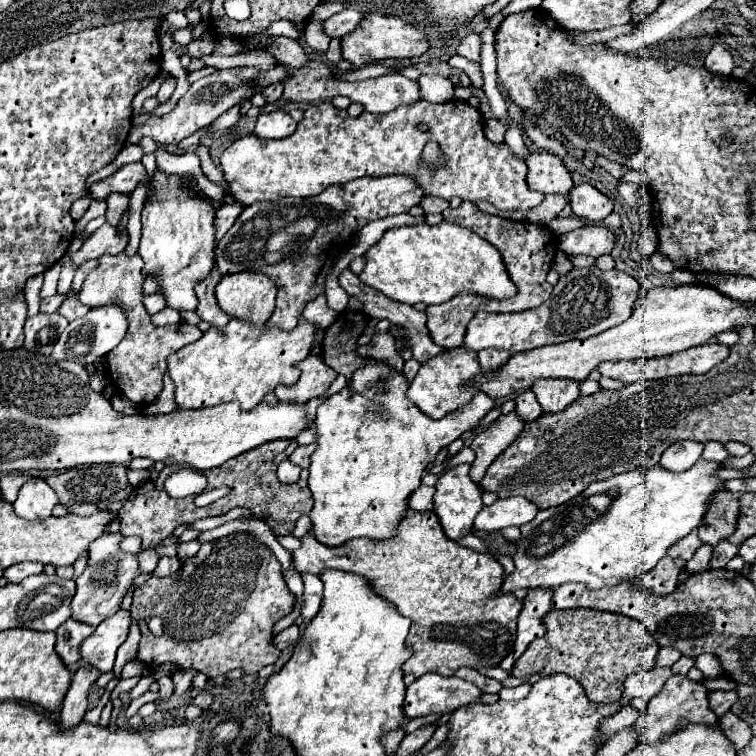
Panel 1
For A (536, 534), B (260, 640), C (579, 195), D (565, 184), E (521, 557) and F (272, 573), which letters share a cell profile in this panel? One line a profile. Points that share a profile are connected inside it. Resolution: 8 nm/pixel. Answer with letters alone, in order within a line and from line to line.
A E
B F
C
D

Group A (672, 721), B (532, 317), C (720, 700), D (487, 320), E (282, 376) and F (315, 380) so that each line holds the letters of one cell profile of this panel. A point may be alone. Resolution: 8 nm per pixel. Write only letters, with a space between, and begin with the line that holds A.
A
B D
C
E
F

